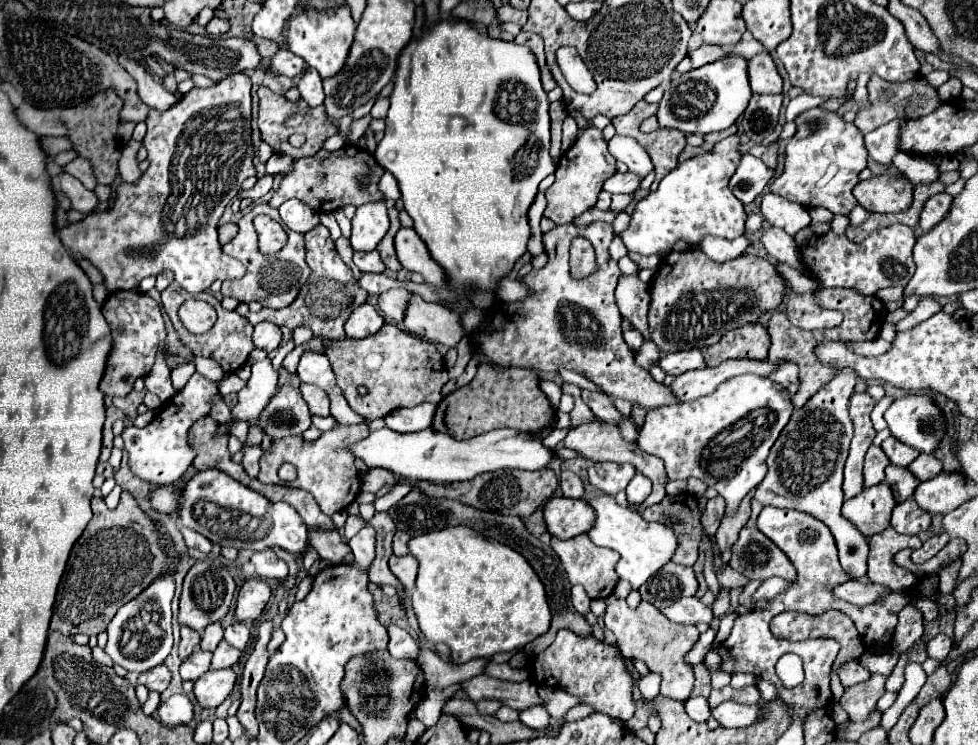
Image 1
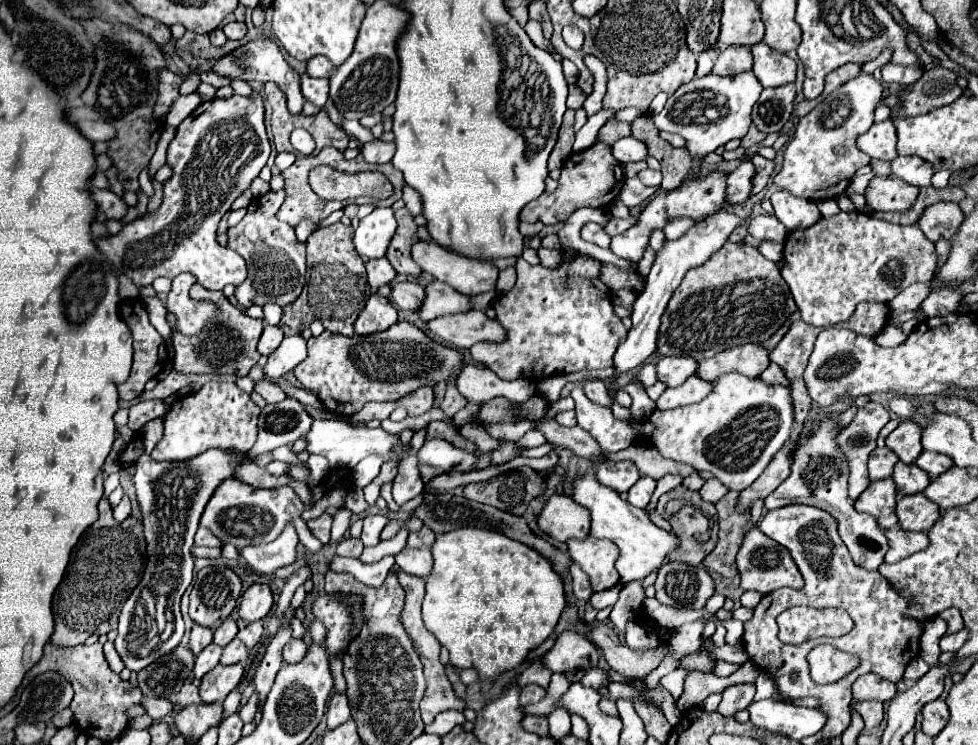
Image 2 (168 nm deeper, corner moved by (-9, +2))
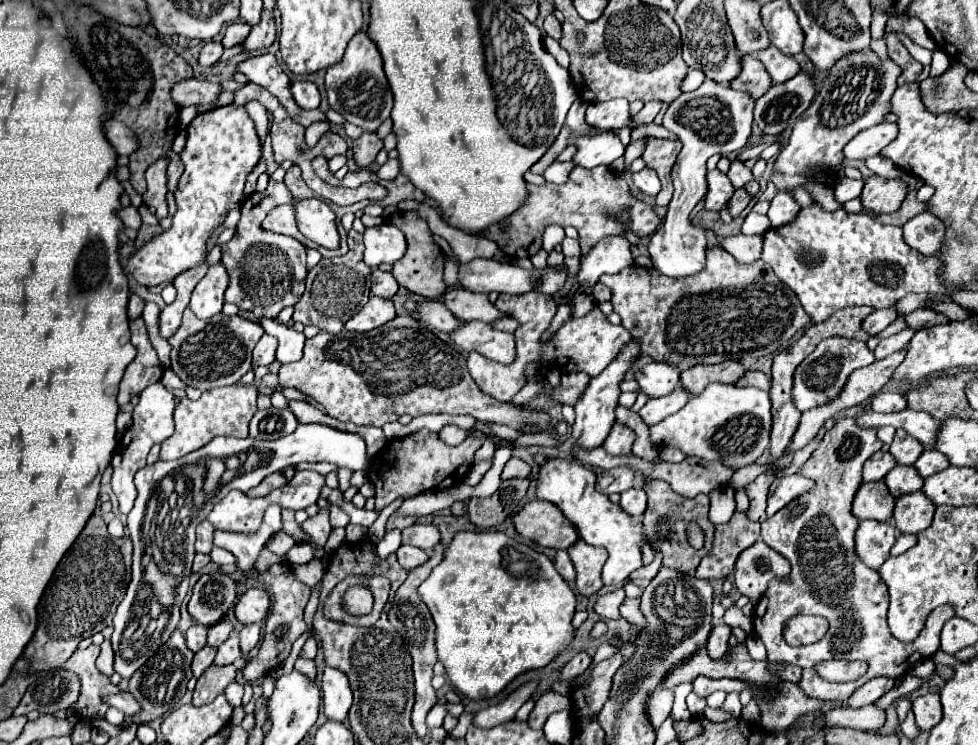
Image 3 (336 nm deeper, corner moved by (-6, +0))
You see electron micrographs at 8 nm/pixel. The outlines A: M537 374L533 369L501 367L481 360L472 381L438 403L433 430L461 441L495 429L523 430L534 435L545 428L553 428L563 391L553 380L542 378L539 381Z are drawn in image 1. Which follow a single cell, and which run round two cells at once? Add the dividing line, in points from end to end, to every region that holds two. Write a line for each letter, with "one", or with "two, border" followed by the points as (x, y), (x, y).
A: two, border (539, 381), (539, 388), (556, 407)

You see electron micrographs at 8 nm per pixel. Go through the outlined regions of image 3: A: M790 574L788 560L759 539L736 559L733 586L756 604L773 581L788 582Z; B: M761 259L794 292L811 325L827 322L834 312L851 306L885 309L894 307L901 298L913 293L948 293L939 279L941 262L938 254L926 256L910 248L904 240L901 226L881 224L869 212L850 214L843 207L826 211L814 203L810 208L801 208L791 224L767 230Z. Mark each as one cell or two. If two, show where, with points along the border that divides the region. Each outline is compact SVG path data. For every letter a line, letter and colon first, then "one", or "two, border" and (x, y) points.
A: one
B: one

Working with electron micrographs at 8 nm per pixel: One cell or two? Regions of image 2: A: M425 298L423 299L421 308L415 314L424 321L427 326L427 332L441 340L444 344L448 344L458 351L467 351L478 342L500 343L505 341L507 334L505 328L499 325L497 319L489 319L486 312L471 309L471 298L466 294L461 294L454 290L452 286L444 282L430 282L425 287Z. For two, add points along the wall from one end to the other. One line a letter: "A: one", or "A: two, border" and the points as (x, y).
A: two, border (471, 310), (435, 317), (427, 323)

